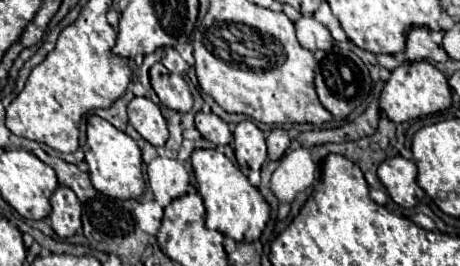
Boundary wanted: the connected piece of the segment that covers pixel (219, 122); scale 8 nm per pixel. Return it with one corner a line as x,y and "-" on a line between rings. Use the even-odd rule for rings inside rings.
212,111
196,113
196,129
200,131
200,135
204,139
208,139
216,145
228,145
234,139
228,123
224,119
220,119
218,115
214,115

